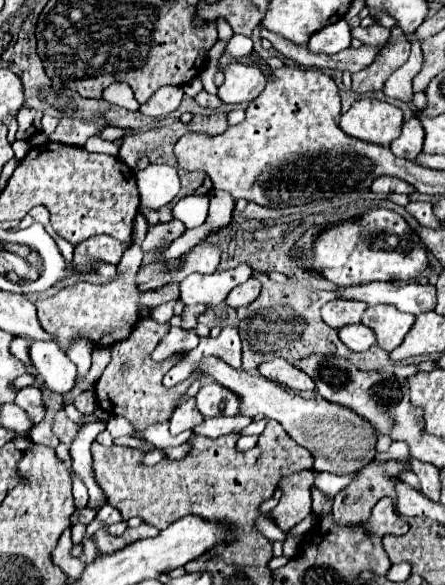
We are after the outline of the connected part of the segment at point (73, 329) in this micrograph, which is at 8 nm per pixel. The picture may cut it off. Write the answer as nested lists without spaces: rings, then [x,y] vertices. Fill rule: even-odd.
[[[138,212],[133,227],[133,243],[130,249],[127,249],[117,267],[117,277],[110,283],[104,285],[94,285],[94,283],[76,283],[72,287],[60,289],[56,295],[42,299],[36,303],[38,307],[38,319],[40,325],[46,333],[50,333],[56,343],[68,351],[68,347],[74,343],[74,339],[86,337],[94,347],[112,347],[118,341],[124,341],[132,329],[136,327],[140,319],[140,307],[156,307],[167,303],[170,299],[177,300],[180,296],[179,284],[167,284],[164,287],[151,290],[140,291],[136,285],[135,277],[141,266],[144,253],[142,251],[142,242],[148,232],[149,224],[145,217]]]

